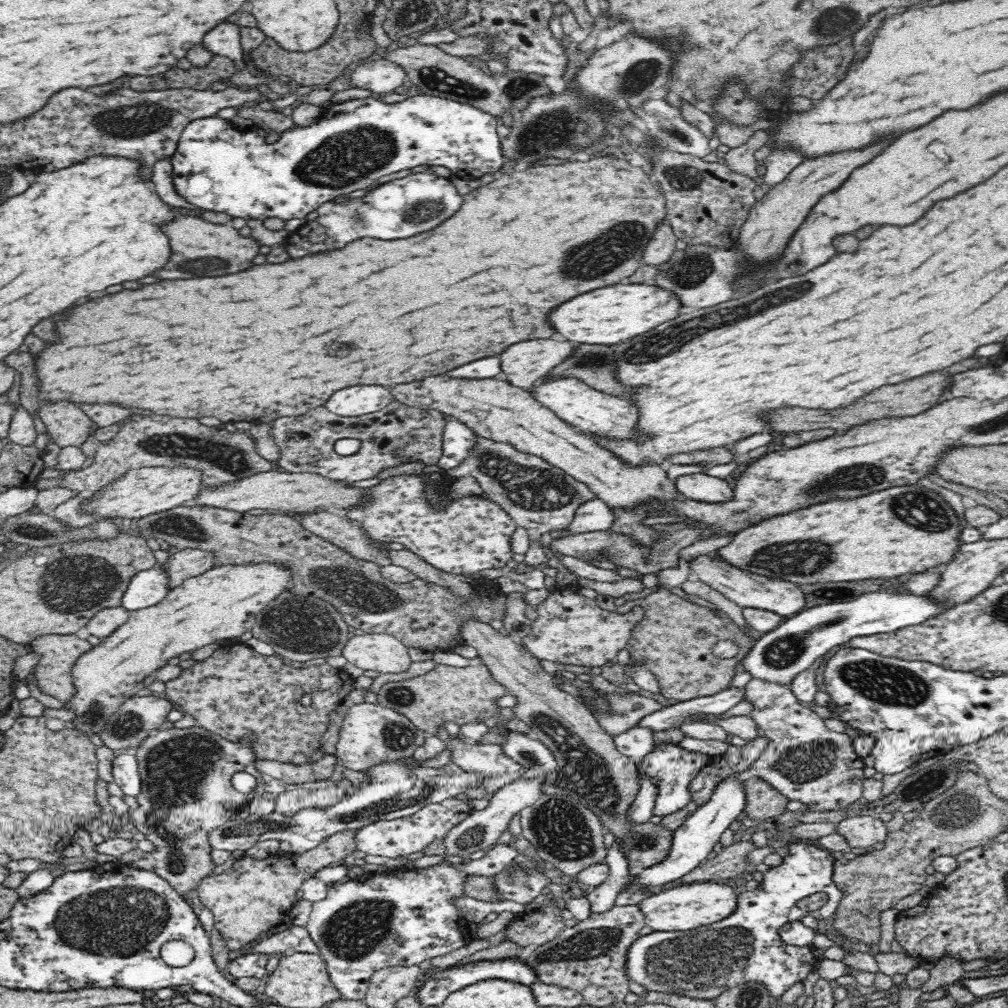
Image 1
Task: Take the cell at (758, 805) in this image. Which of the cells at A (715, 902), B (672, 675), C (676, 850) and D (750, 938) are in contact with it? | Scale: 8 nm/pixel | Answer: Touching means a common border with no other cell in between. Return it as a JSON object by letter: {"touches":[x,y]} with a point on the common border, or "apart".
{"A":"apart","B":"apart","C":{"touches":[743,794]},"D":"apart"}

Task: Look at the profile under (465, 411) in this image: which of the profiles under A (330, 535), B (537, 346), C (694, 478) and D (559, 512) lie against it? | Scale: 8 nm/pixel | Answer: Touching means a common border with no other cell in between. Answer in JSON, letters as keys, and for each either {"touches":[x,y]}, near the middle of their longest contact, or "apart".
{"A":"apart","B":{"touches":[515,385]},"C":{"touches":[675,487]},"D":{"touches":[543,459]}}

